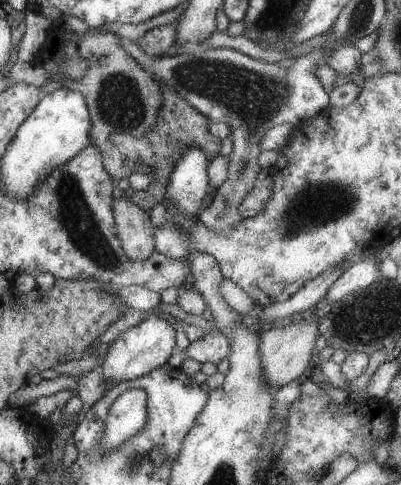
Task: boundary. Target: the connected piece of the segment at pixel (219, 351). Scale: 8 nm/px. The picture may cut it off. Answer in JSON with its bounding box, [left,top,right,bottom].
[185,333,230,365]

